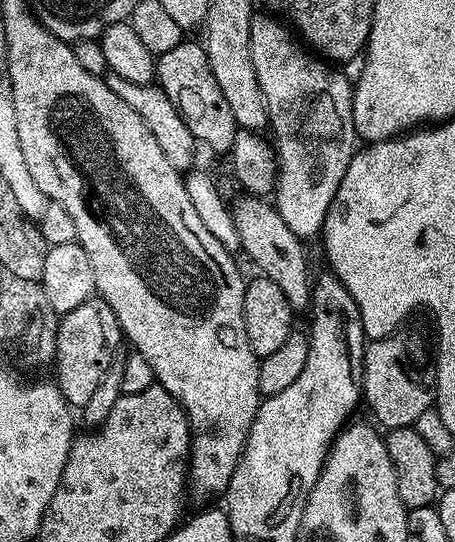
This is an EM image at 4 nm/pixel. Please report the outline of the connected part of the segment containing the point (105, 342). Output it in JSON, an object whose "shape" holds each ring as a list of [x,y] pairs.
{"shape":[[[93,297],[78,305],[78,309],[70,309],[70,313],[62,316],[57,333],[57,367],[54,377],[69,407],[82,409],[86,401],[90,401],[98,385],[102,385],[102,377],[106,377],[113,359],[117,358],[119,351],[116,350],[120,343],[120,322],[105,299]]]}

